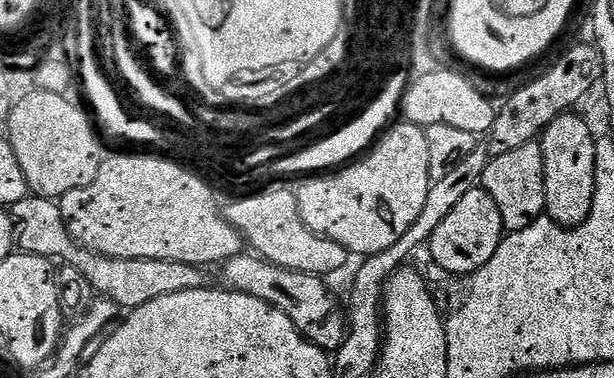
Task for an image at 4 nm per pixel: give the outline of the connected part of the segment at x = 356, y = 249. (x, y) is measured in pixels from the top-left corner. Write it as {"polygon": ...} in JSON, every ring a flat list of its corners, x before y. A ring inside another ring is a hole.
{"polygon":[[400,120,396,127,385,129,378,141,359,160,337,169,335,172,324,172,319,176,308,176,303,179,294,193,298,212,306,224,323,238,334,240,348,249,349,255,367,256,386,252,402,236,406,236,406,228,422,216,422,208,426,205,426,196,430,179,430,152,426,148,426,136,423,126,415,126,413,122]]}

